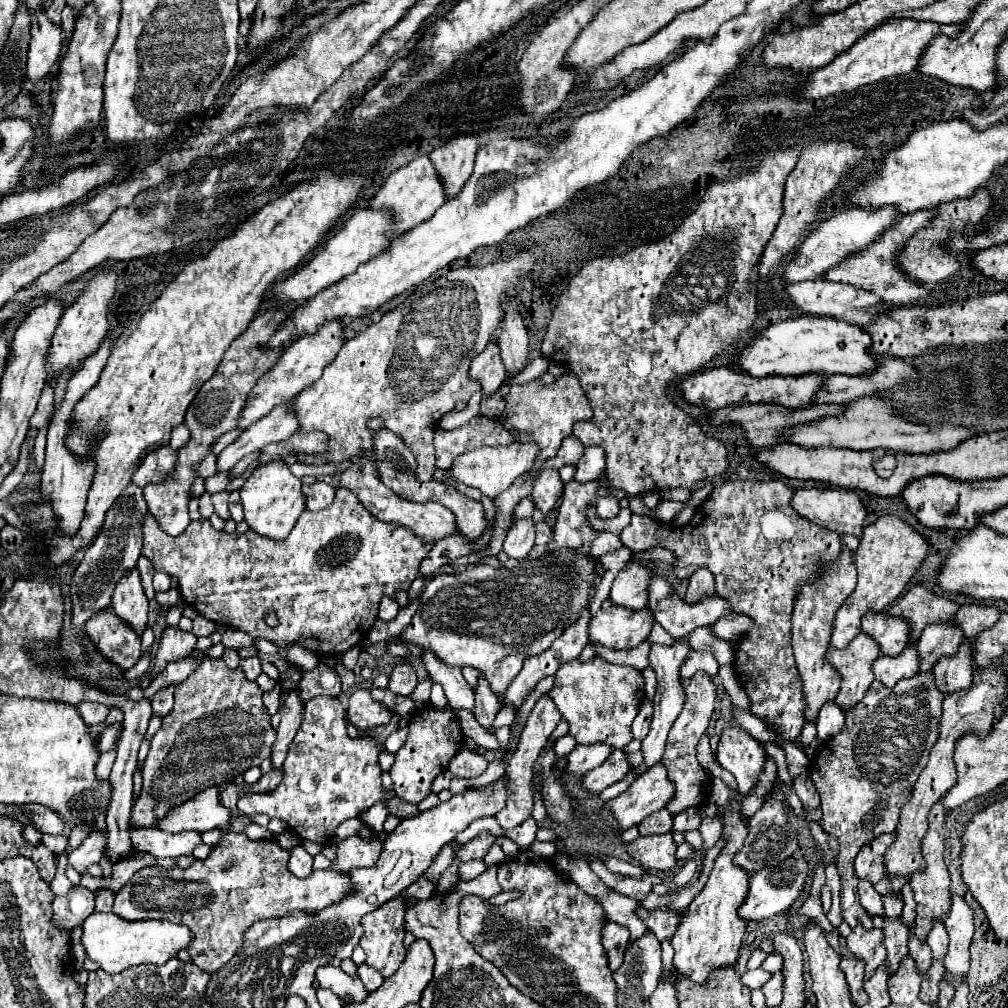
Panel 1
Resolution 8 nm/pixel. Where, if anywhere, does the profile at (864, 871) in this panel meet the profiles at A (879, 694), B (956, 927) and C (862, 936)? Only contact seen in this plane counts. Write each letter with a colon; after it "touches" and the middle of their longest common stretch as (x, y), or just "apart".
A: touches (862, 847)
B: apart
C: apart

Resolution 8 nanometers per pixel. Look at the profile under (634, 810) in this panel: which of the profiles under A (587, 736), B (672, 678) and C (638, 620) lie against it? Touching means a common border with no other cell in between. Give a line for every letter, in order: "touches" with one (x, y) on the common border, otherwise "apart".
A: apart
B: touches (649, 767)
C: apart

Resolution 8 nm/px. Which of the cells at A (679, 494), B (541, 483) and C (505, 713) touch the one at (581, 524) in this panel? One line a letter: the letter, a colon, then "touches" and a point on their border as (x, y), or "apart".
A: apart
B: touches (563, 491)
C: apart

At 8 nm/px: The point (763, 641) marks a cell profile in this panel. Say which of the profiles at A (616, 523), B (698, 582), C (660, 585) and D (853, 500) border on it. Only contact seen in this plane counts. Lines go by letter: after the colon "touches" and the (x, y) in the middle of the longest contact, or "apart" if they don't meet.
A: touches (627, 525)
B: touches (711, 572)
C: touches (726, 601)
D: touches (810, 519)

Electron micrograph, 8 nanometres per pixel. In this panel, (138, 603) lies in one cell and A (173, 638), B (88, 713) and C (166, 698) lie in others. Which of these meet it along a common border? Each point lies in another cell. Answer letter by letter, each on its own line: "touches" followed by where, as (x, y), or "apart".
A: apart
B: apart
C: apart

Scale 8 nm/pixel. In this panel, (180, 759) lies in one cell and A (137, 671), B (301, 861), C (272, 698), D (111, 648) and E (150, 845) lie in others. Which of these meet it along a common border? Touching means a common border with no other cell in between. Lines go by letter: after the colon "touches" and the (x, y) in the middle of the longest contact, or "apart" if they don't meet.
A: apart
B: apart
C: touches (265, 705)
D: apart
E: touches (144, 828)

